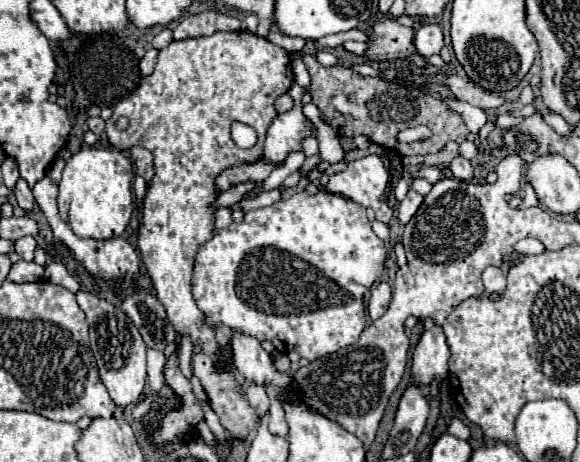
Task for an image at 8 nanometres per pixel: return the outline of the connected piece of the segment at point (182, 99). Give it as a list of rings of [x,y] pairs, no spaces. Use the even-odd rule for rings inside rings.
[[[215,32],[211,36],[171,42],[167,48],[159,50],[155,72],[143,78],[139,88],[131,96],[115,104],[113,116],[107,120],[107,126],[105,126],[105,134],[115,148],[127,150],[133,146],[143,146],[151,150],[155,156],[155,176],[143,200],[143,212],[141,212],[143,216],[141,216],[137,248],[153,280],[157,296],[167,310],[167,318],[175,326],[177,338],[189,336],[193,344],[199,344],[201,352],[205,354],[215,354],[219,346],[215,340],[213,326],[207,324],[205,314],[195,304],[191,278],[193,278],[193,264],[195,264],[195,256],[199,248],[209,238],[213,238],[213,220],[215,220],[215,214],[213,214],[215,208],[211,206],[215,200],[213,182],[217,174],[225,170],[225,166],[235,166],[235,164],[245,164],[245,162],[253,164],[261,158],[267,126],[277,116],[273,102],[277,96],[285,94],[291,84],[293,84],[291,58],[281,46],[271,44],[267,38],[261,38],[251,32]],[[119,116],[129,118],[129,128],[123,132],[115,128],[115,120]],[[233,122],[243,122],[257,132],[257,144],[253,148],[249,150],[237,148],[237,144],[231,140],[231,134],[229,134],[229,128]]]

